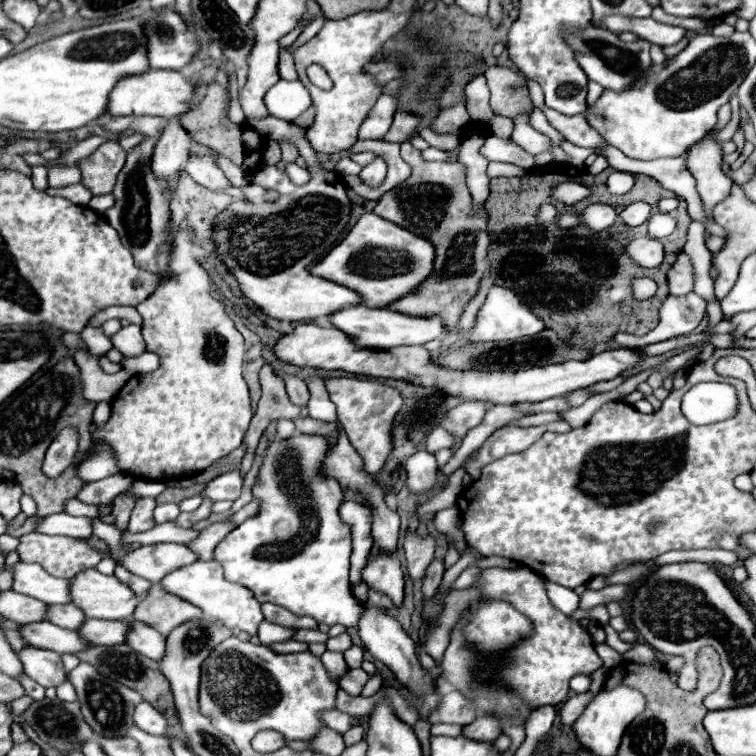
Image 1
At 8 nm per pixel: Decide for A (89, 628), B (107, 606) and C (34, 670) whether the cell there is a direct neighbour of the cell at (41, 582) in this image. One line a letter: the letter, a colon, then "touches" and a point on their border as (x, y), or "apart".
A: apart
B: touches (70, 590)
C: apart

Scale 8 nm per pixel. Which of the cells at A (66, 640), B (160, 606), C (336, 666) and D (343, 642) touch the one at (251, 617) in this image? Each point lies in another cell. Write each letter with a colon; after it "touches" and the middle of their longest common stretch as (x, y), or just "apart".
A: apart
B: touches (182, 598)
C: apart
D: apart

